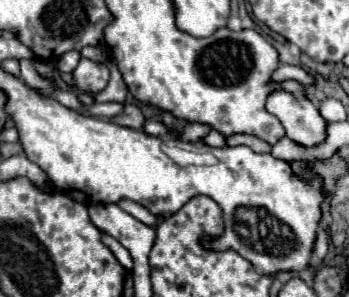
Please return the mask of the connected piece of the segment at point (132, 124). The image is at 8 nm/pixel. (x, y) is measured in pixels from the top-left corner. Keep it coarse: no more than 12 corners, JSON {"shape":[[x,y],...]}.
{"shape":[[126,104],[110,122],[140,130],[144,116],[138,106]]}

